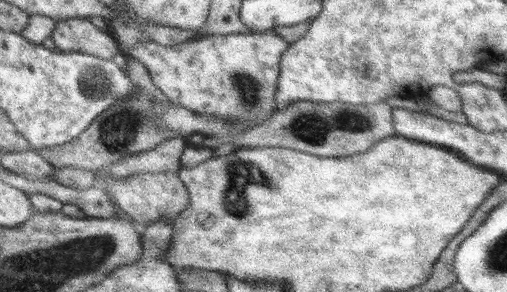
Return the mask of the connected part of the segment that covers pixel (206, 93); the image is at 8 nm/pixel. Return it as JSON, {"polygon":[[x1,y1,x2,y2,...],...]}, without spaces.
{"polygon":[[264,31,254,34,212,35,190,40,174,47,150,41,130,45,125,56,138,59,148,70,156,85,171,104,192,112,205,112,217,118,233,118,251,129,263,123,275,108,278,90,278,65,288,42]]}

